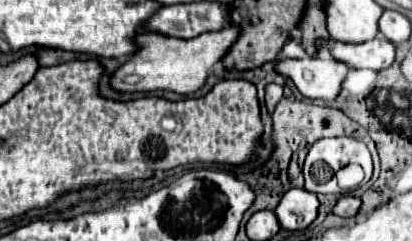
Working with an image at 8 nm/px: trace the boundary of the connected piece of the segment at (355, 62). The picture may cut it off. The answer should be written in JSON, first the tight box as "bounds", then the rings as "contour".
{"bounds":[318,37,396,69],"contour":[[[376,37],[372,41],[356,43],[356,45],[344,45],[336,41],[318,41],[318,49],[330,49],[334,59],[344,61],[352,69],[388,69],[394,63],[396,47],[386,37]]]}

